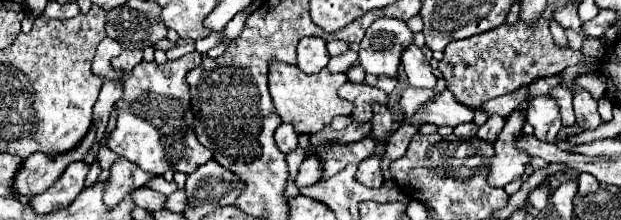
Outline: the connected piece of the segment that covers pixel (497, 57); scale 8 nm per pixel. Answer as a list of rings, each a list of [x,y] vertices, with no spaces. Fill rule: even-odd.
[[[538,18],[532,24],[500,24],[500,28],[484,34],[450,42],[446,46],[446,56],[440,62],[440,72],[454,98],[460,104],[476,110],[496,96],[516,92],[538,78],[560,74],[564,68],[578,62],[584,62],[584,54],[554,44],[554,38],[548,36],[548,20]]]

